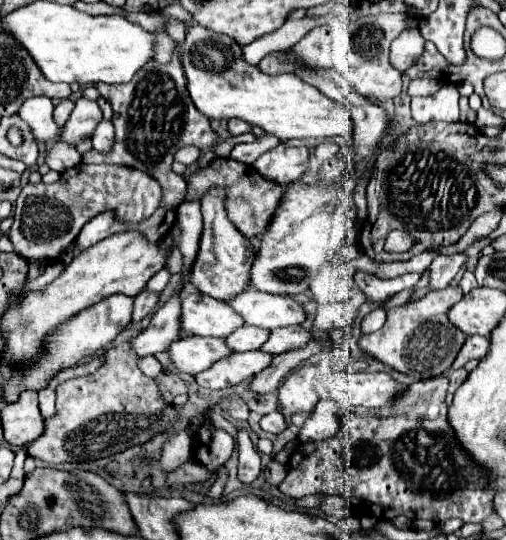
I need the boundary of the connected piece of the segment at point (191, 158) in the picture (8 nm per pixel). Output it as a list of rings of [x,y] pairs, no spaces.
[[[184,146],[178,154],[176,154],[176,160],[180,160],[182,164],[190,166],[192,162],[196,162],[200,158],[200,150],[196,146]]]

